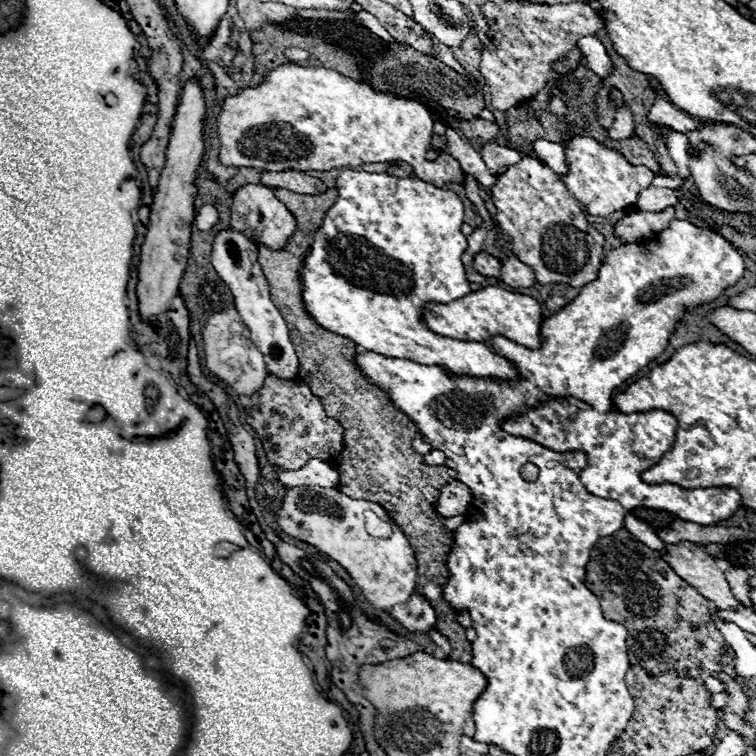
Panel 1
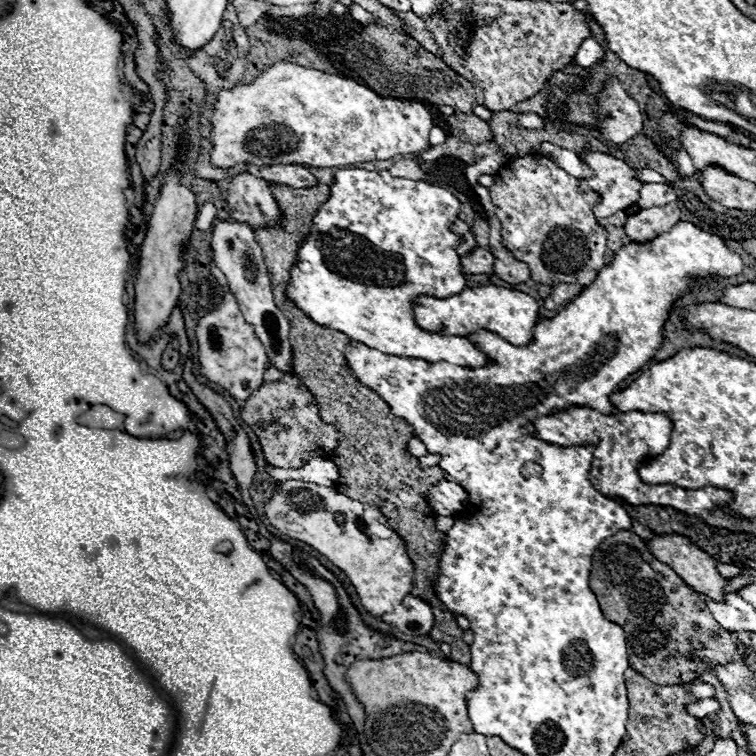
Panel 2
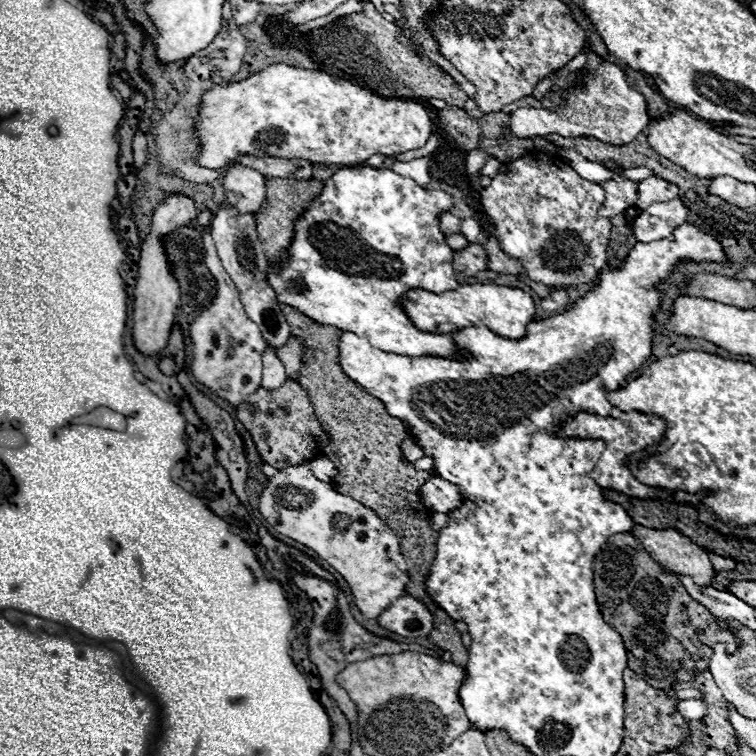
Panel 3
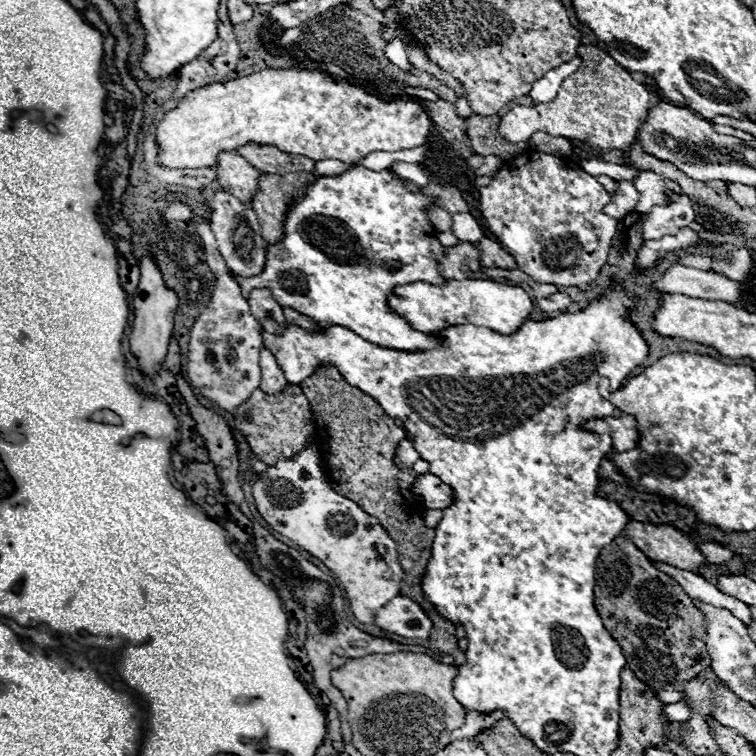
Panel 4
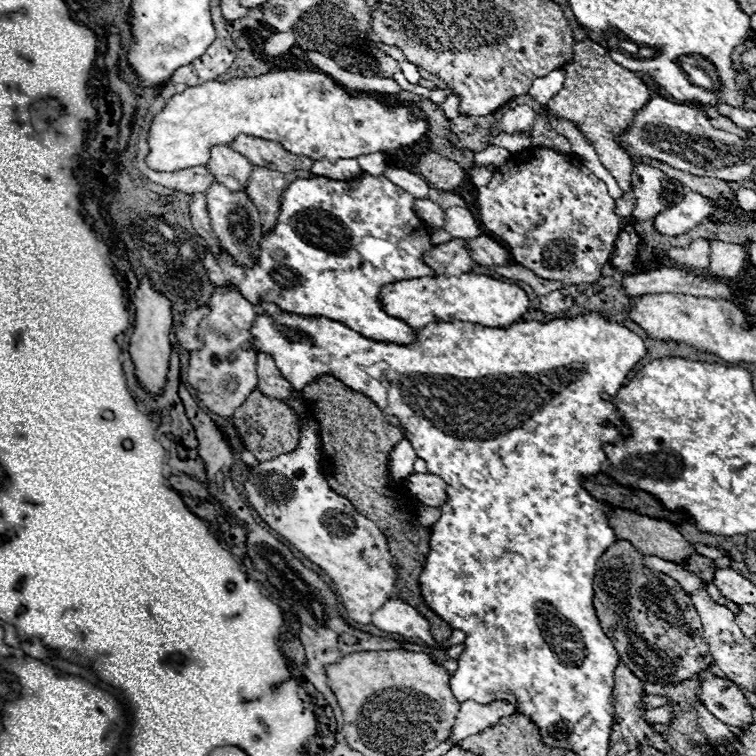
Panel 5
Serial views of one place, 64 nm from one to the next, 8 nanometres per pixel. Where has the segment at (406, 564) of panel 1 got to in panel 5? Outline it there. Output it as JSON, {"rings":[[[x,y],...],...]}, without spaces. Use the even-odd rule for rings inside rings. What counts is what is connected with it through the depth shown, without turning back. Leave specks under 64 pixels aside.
{"rings":[[[268,354],[258,356],[258,378],[260,378],[258,390],[264,396],[274,396],[274,398],[290,404],[290,408],[294,408],[298,416],[302,416],[302,436],[300,436],[298,448],[294,452],[276,456],[272,460],[266,460],[266,462],[260,462],[258,466],[248,468],[250,474],[244,480],[244,492],[248,496],[248,502],[272,530],[276,530],[280,536],[284,536],[302,556],[306,556],[310,562],[314,562],[318,568],[322,568],[326,572],[326,576],[336,586],[336,596],[340,598],[340,604],[344,606],[346,614],[352,620],[356,620],[358,624],[370,624],[372,612],[376,612],[388,600],[388,594],[392,592],[394,580],[396,580],[396,570],[392,568],[392,554],[388,550],[388,542],[386,540],[370,540],[370,520],[366,516],[358,514],[350,500],[336,494],[328,486],[322,466],[320,466],[318,424],[312,418],[312,412],[310,412],[306,400],[292,398],[294,388],[282,378],[274,360]]]}

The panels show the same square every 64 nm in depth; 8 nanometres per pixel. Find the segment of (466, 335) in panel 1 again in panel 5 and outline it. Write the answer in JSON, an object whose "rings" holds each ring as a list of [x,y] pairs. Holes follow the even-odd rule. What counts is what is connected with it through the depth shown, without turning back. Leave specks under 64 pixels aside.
{"rings":[[[464,272],[460,276],[438,274],[434,278],[412,278],[380,288],[380,304],[386,314],[402,318],[410,328],[424,328],[428,322],[448,322],[452,318],[482,326],[510,326],[528,312],[526,292],[514,284],[494,280],[486,274]]]}

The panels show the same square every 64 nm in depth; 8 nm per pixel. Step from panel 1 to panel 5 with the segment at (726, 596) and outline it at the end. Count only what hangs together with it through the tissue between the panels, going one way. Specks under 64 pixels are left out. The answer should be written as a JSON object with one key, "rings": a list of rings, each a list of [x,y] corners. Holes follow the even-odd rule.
{"rings":[[[624,508],[610,510],[610,528],[614,528],[616,540],[628,540],[642,554],[658,556],[670,562],[682,562],[694,550],[684,536],[668,522],[636,514]]]}

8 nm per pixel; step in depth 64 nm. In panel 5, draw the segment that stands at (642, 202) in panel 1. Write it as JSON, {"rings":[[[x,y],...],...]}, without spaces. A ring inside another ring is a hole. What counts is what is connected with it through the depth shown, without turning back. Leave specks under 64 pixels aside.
{"rings":[[[634,162],[632,174],[632,188],[636,196],[634,204],[634,220],[652,220],[662,208],[670,208],[670,204],[678,204],[682,200],[686,188],[680,180],[668,178],[662,170],[648,166],[644,162]]]}

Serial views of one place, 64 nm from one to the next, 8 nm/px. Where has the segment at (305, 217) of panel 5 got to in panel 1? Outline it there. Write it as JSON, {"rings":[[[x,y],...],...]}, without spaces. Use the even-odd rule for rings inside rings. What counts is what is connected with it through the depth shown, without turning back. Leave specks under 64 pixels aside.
{"rings":[[[346,168],[338,172],[336,192],[338,198],[326,212],[322,228],[314,234],[306,264],[302,266],[302,304],[306,304],[314,322],[382,356],[408,358],[426,366],[444,364],[454,374],[514,378],[518,374],[516,368],[486,348],[486,344],[438,336],[420,320],[426,302],[452,302],[470,292],[470,282],[460,260],[468,246],[466,236],[460,232],[464,222],[462,200],[454,192],[418,178],[396,178],[386,172],[370,174]]]}

